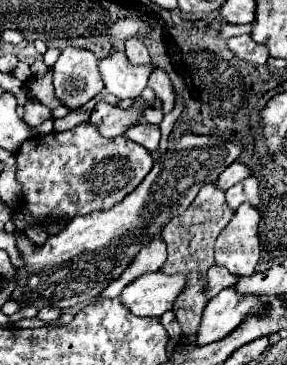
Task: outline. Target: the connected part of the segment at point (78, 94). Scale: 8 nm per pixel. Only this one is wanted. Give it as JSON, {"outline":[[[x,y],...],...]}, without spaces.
{"outline":[[[65,47],[53,65],[53,87],[71,109],[91,101],[103,89],[97,57],[83,47]]]}

